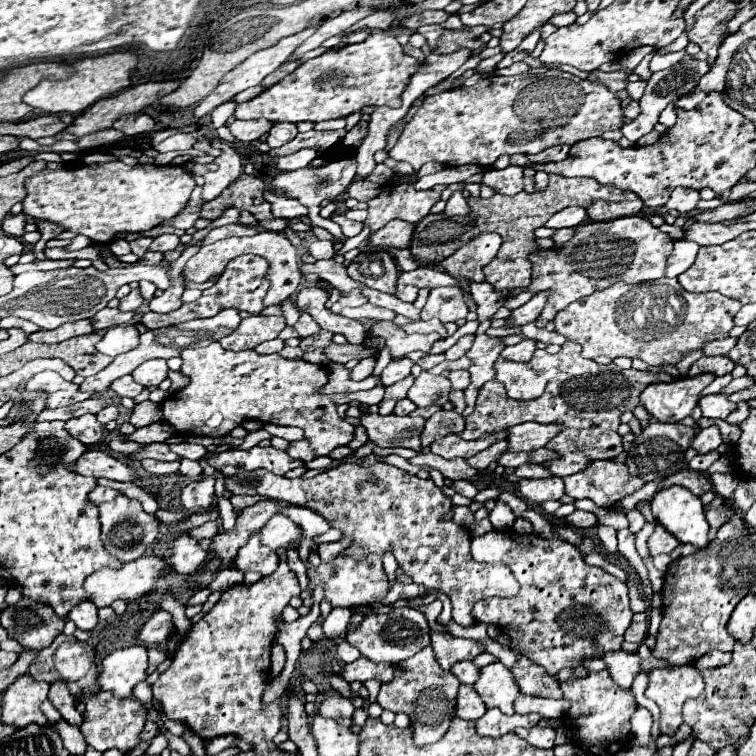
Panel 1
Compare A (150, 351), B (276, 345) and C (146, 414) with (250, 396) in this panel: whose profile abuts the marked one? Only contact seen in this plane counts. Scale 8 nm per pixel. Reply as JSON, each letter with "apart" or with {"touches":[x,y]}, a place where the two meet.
{"A":{"touches":[197,344]},"B":{"touches":[265,353]},"C":{"touches":[162,412]}}

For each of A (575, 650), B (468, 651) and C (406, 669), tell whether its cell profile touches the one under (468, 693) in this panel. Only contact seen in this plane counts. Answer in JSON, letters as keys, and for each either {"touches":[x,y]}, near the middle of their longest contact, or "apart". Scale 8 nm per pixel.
{"A":"apart","B":"apart","C":{"touches":[455,700]}}

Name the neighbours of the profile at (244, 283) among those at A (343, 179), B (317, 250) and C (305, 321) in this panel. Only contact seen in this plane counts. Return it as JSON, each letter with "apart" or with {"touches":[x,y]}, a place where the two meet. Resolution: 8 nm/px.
{"A":"apart","B":"apart","C":"apart"}

